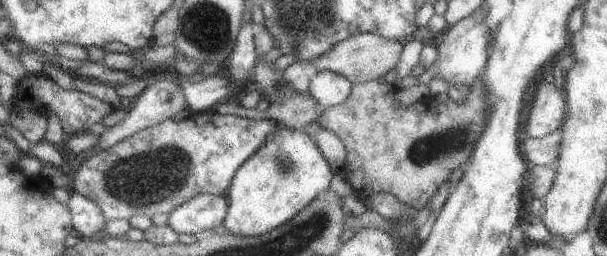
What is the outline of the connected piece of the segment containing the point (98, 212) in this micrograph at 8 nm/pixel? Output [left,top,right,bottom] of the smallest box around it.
[67,192,107,237]

